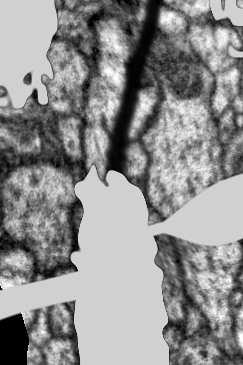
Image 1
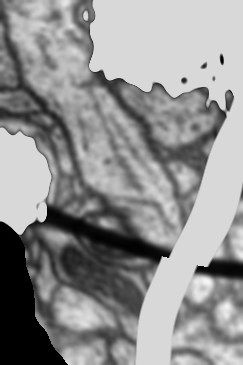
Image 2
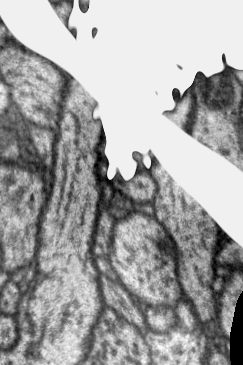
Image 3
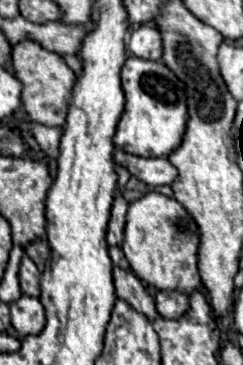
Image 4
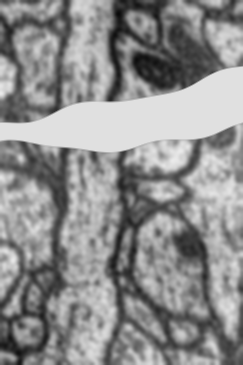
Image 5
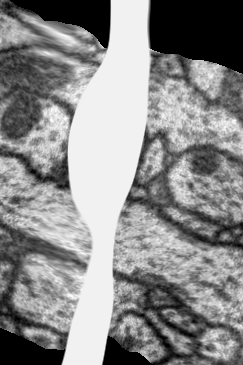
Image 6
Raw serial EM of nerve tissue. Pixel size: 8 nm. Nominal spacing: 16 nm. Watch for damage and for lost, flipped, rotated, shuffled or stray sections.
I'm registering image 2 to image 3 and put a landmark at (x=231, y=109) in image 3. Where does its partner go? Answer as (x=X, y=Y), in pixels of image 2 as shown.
(x=56, y=254)

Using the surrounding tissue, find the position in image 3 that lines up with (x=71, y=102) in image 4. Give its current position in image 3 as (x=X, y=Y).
(x=61, y=103)

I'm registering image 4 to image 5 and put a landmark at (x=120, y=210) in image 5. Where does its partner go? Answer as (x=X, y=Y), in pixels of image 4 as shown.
(x=112, y=181)

